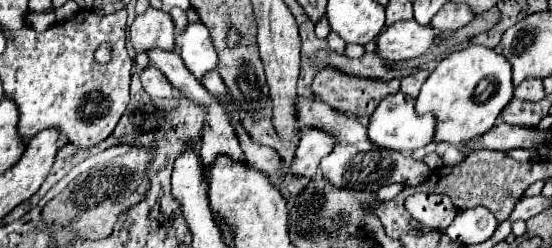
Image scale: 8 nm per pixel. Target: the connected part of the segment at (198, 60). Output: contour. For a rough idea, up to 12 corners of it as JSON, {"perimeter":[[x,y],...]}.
{"perimeter":[[203,23],[175,37],[197,79],[217,69],[217,51]]}

